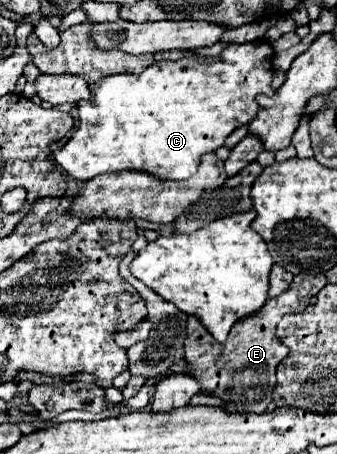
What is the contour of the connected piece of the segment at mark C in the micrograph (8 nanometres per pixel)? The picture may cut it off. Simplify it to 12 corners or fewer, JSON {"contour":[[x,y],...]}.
{"contour":[[273,47],[109,75],[55,151],[75,179],[187,179],[273,95]]}

